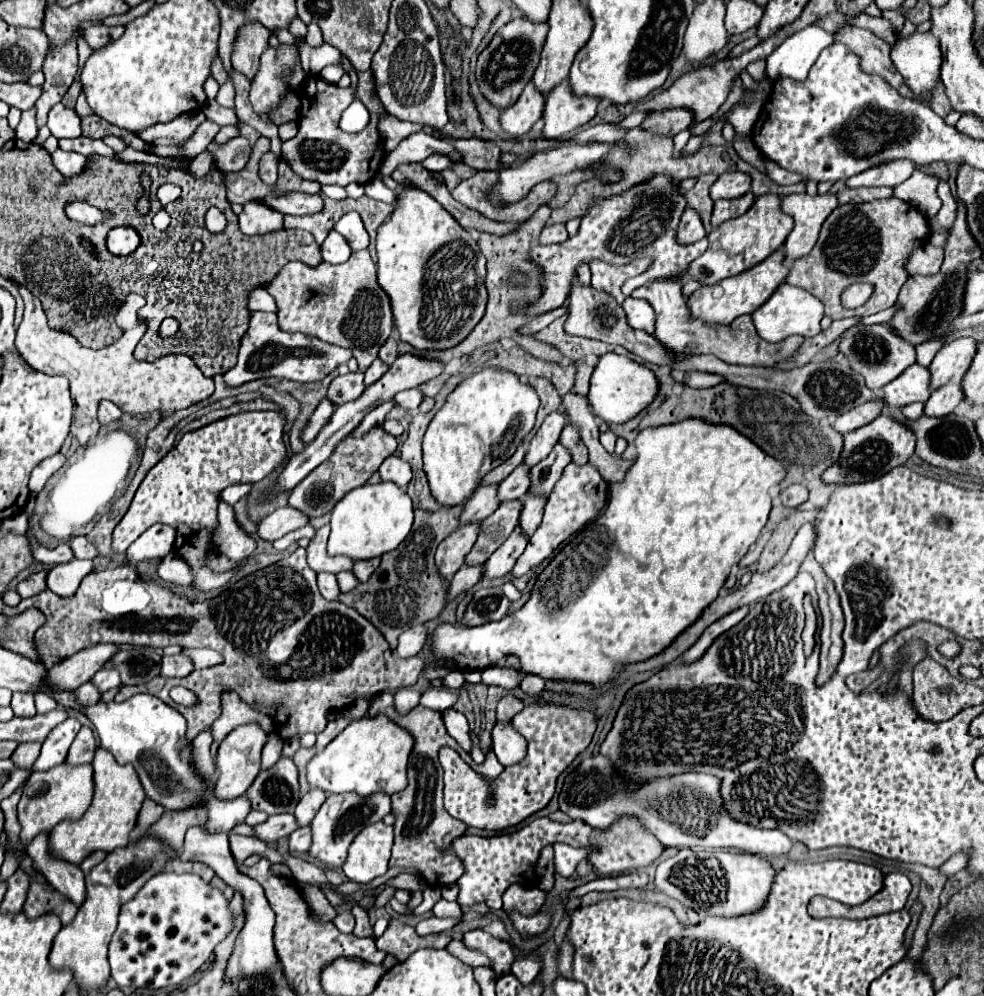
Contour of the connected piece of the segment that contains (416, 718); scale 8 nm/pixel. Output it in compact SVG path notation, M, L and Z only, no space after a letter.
M381 692L376 695L371 708L369 708L369 714L371 716L385 714L391 720L399 722L399 726L407 728L415 736L415 748L409 758L409 784L407 784L407 788L391 794L393 816L397 820L395 820L395 844L393 844L393 854L391 854L389 866L415 866L421 872L421 878L429 880L431 886L453 884L465 874L465 868L463 868L463 862L459 860L459 856L455 856L455 852L451 852L451 844L455 838L465 834L467 824L451 818L449 812L443 808L443 794L441 794L443 784L441 784L441 770L437 764L437 752L443 746L453 748L477 774L481 774L487 780L495 780L503 772L503 766L499 764L499 760L495 758L493 752L487 754L487 758L481 766L475 764L470 753L465 752L447 734L441 712L429 710L425 706L415 706L409 714L399 714L393 708L392 697L394 697L393 694L389 692Z

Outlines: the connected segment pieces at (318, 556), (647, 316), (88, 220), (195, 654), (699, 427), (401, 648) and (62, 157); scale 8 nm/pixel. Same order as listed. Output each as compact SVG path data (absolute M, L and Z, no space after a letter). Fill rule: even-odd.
M319 528L307 546L307 562L315 572L343 572L353 568L353 560L347 556L329 556L327 554L327 536L329 528ZM325 530L325 534L321 534Z
M629 296L623 302L623 308L625 308L627 322L631 324L631 328L653 334L653 330L655 330L655 312L645 300L637 300L637 298Z
M79 200L67 202L65 212L67 212L67 216L69 216L71 220L81 222L81 224L87 224L87 226L93 226L93 224L97 224L97 222L101 222L101 220L105 218L103 212L99 212L99 210L93 208L91 204L79 202Z
M201 648L201 650L183 650L183 652L195 660L195 668L211 668L211 666L223 664L223 656L215 650Z
M683 420L677 424L669 424L669 426L645 428L643 432L639 432L635 446L637 446L637 460L631 466L631 470L627 472L623 482L611 484L609 504L607 504L605 512L599 518L595 518L591 524L587 524L567 546L563 546L553 556L553 560L537 576L537 582L531 588L529 600L513 614L507 614L503 620L489 622L479 628L463 628L463 624L441 624L431 636L431 640L433 640L431 662L453 662L453 664L459 664L459 668L465 672L465 670L481 670L481 668L495 666L495 662L499 662L503 656L513 654L521 662L521 668L519 668L521 680L527 674L537 674L543 680L579 682L579 684L591 684L595 688L601 688L609 680L613 680L615 674L625 664L645 662L645 660L661 654L663 648L667 648L685 628L689 628L701 616L703 608L707 608L717 598L721 586L725 584L725 580L731 572L731 566L735 566L745 556L749 546L759 538L759 532L765 526L769 510L771 510L769 490L771 490L771 486L779 486L779 482L783 480L783 476L785 476L783 466L775 458L771 458L763 450L759 450L755 444L751 444L751 440L747 440L745 436L739 436L739 432L733 432L733 428L727 428L723 424L717 424L717 426L703 424L703 420Z
M423 624L411 626L409 630L405 630L399 636L399 646L397 646L399 658L417 656L423 650L423 646L427 644L427 640L429 640L429 632L427 632L427 628Z
M55 150L53 154L53 164L55 168L69 180L69 178L75 178L83 172L85 168L85 156L77 154L77 152L63 152L63 150Z

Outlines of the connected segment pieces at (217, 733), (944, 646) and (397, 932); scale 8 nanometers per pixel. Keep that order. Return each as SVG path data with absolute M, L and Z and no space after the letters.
M225 692L223 694L223 712L211 724L211 728L213 728L213 740L221 742L231 730L235 730L241 724L249 724L249 722L261 724L261 728L267 730L267 732L271 732L271 728L273 728L273 722L267 716L261 716L259 712L255 712L235 692Z
M945 640L945 642L941 642L939 644L939 654L943 654L945 658L955 658L955 656L959 656L959 652L961 652L961 644L957 642L957 640Z
M391 918L383 936L375 938L375 944L379 950L393 954L399 962L405 962L419 948L445 948L451 940L451 932L419 936L411 926L405 926L399 920Z

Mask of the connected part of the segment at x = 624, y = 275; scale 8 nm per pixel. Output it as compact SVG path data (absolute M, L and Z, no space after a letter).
M637 258L625 266L613 266L603 260L591 260L591 264L589 264L591 266L591 284L599 290L611 292L611 296L615 296L621 304L627 298L621 292L621 286L625 284L625 280L631 276L643 274L651 266L651 262L653 262L651 258Z

